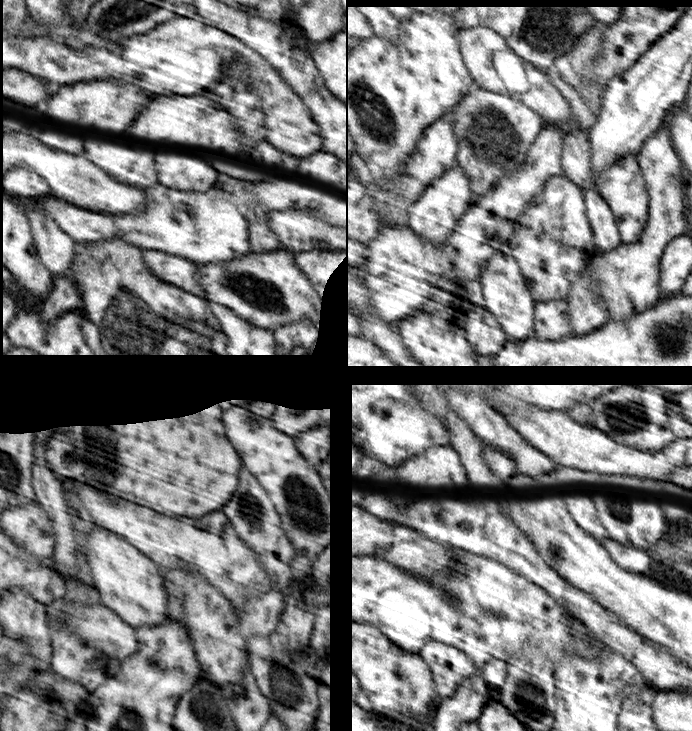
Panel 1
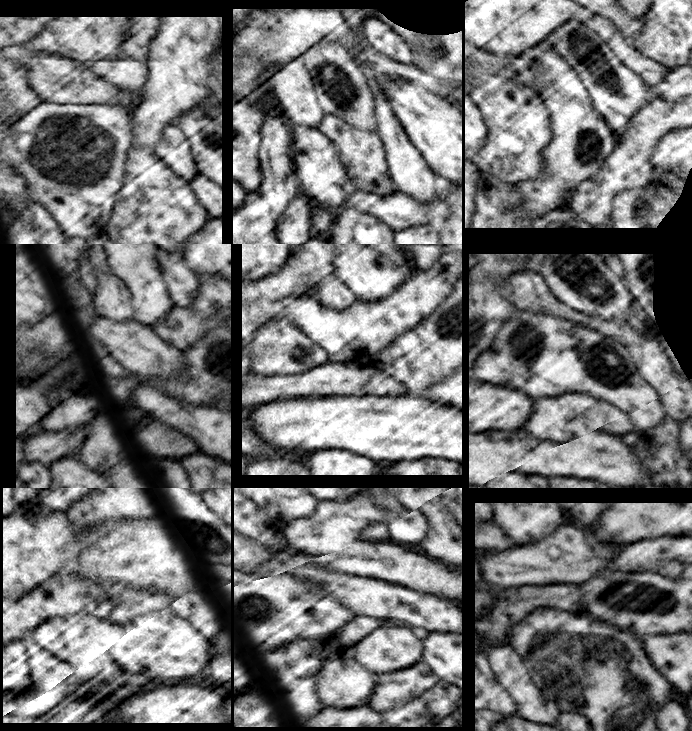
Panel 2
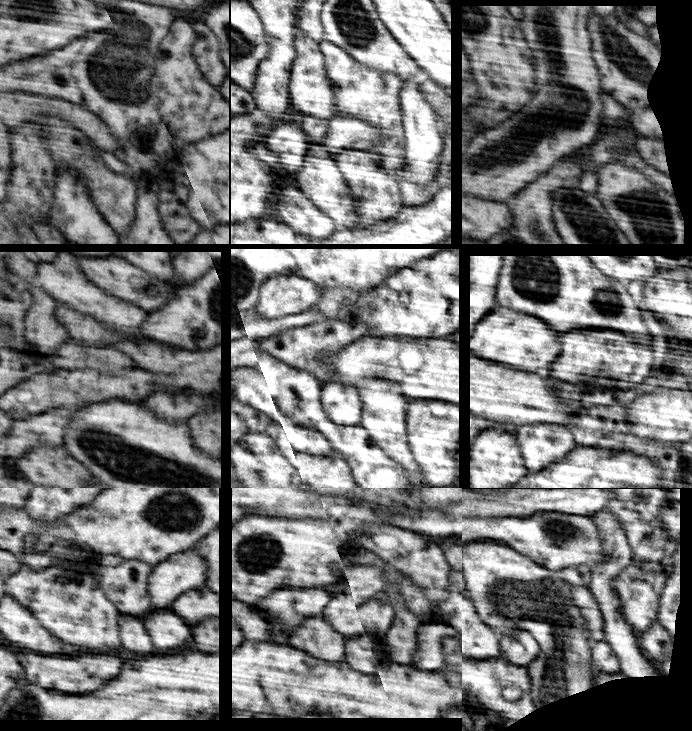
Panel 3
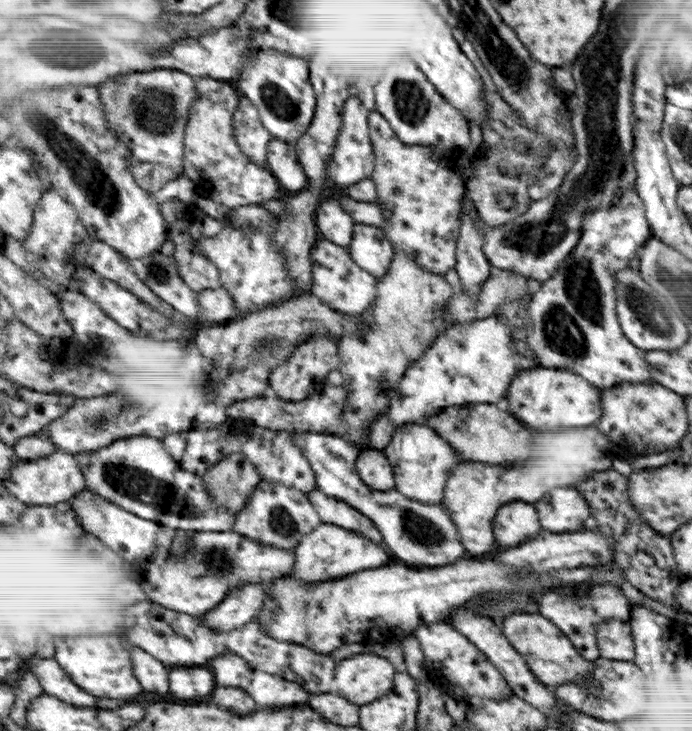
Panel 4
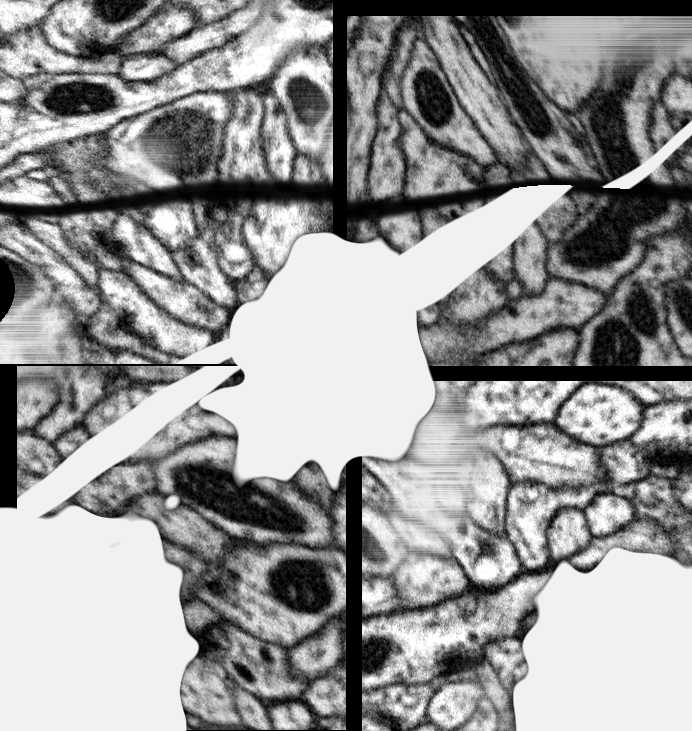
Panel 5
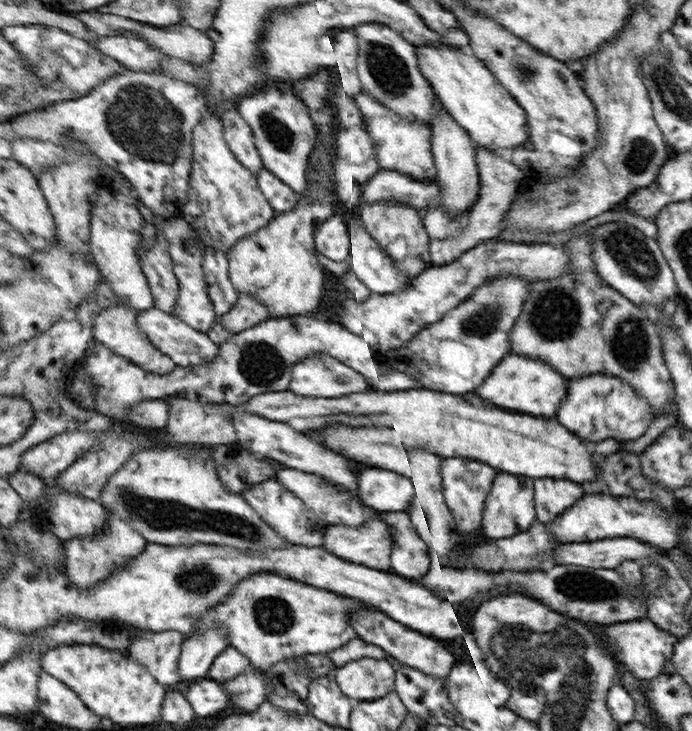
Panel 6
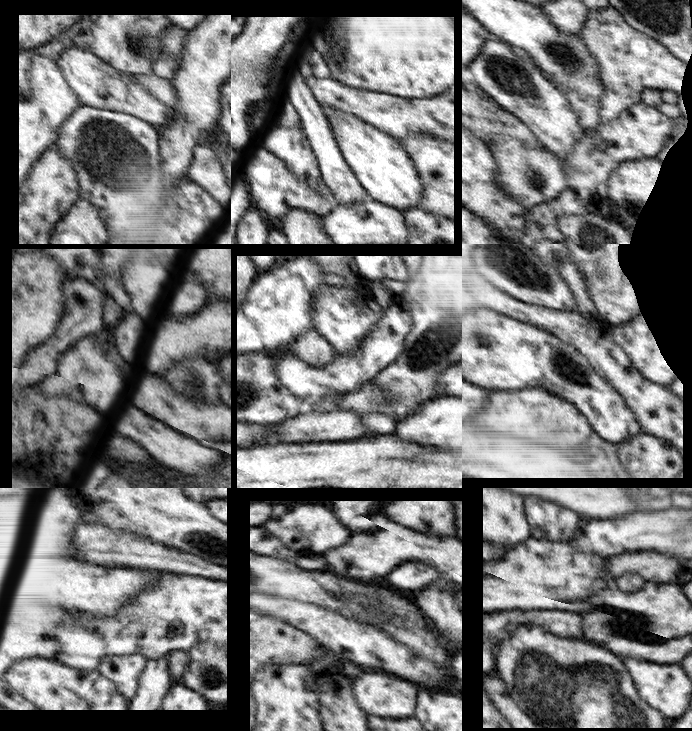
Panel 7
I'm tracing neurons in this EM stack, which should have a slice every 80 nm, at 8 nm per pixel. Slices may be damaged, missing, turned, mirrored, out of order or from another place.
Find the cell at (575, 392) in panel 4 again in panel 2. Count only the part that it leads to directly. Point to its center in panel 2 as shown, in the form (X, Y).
(479, 407)

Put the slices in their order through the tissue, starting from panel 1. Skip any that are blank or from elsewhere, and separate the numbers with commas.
1, 7, 2, 6, 3, 5, 4

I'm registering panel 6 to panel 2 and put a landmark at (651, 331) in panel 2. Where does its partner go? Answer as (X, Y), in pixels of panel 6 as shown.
(682, 310)

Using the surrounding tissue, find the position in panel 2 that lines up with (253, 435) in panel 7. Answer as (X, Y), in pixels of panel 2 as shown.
(278, 384)

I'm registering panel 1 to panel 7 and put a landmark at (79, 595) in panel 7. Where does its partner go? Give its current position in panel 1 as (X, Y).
(420, 569)

